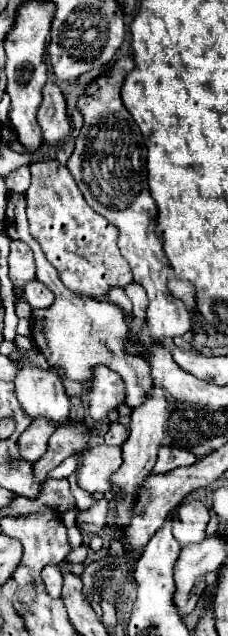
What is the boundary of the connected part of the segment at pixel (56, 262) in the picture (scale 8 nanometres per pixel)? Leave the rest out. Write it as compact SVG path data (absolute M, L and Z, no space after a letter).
M44 160L30 165L31 185L25 193L26 214L32 234L47 261L59 269L63 283L87 297L101 299L111 287L125 289L133 283L131 267L117 247L117 229L103 221L83 199L71 173L57 160Z

